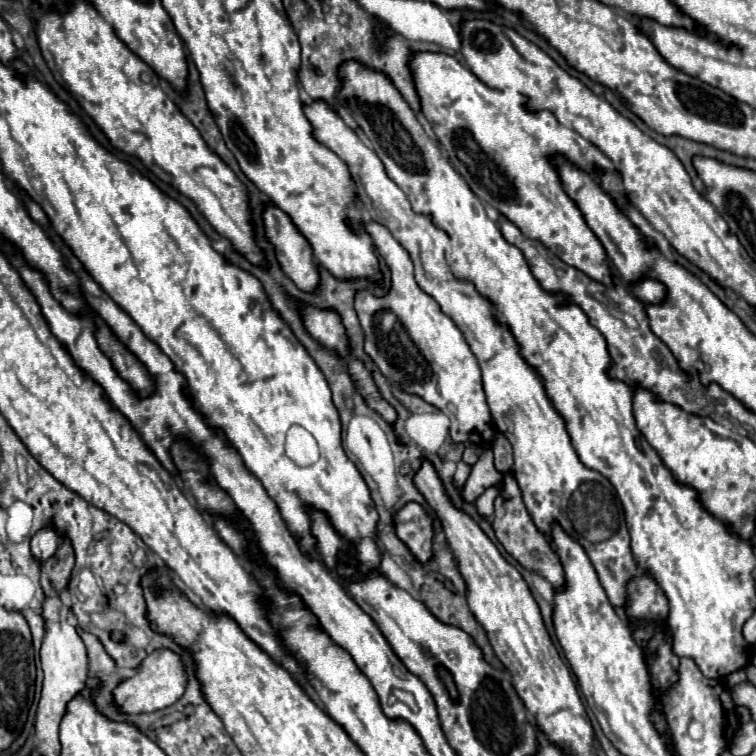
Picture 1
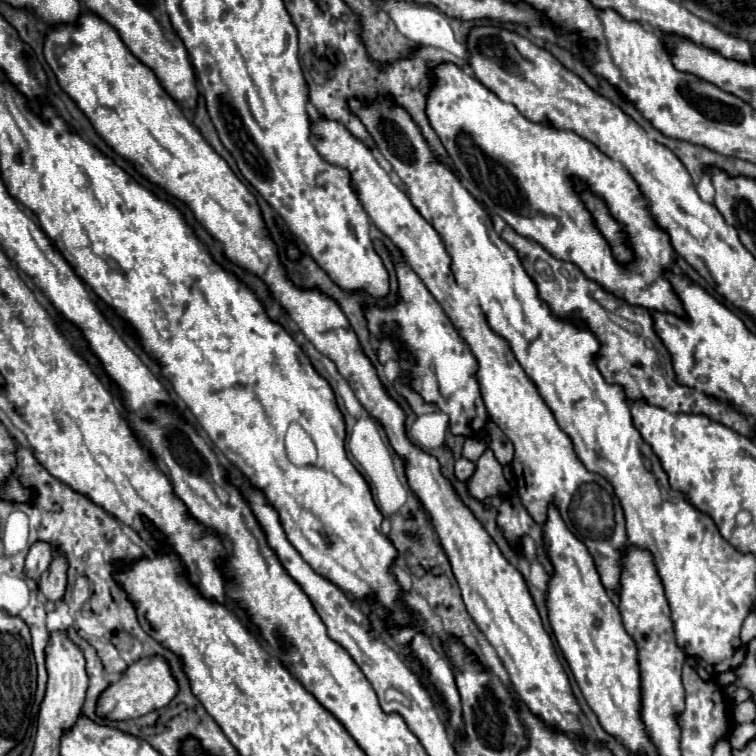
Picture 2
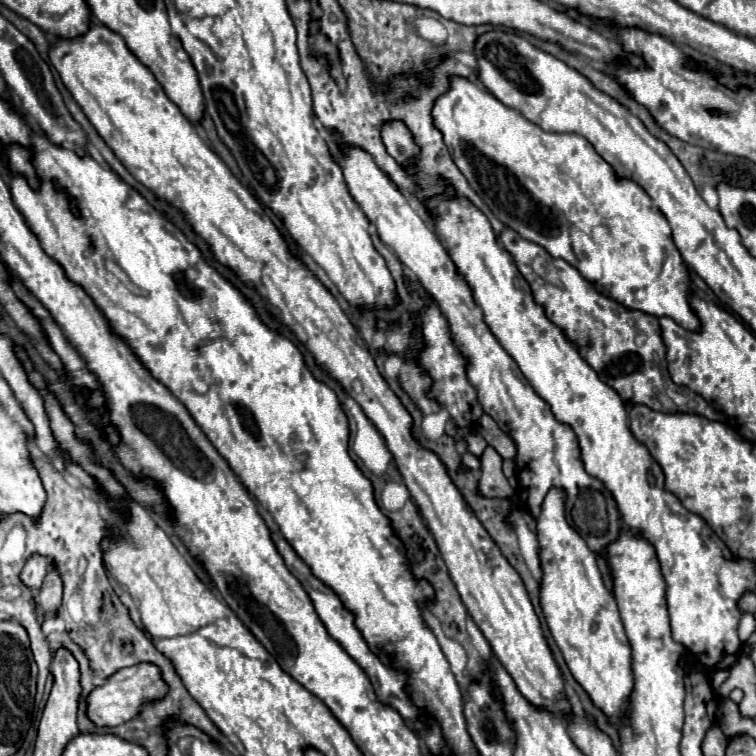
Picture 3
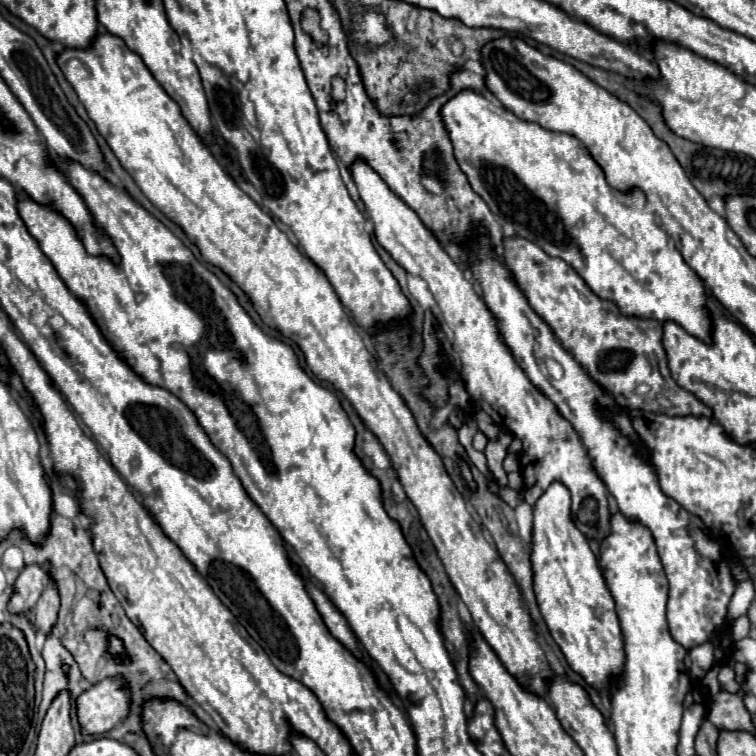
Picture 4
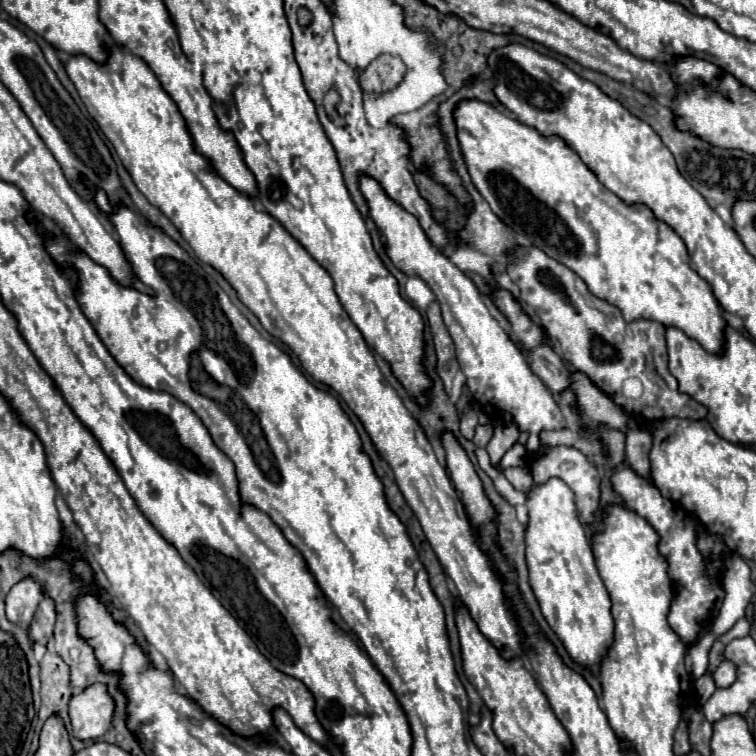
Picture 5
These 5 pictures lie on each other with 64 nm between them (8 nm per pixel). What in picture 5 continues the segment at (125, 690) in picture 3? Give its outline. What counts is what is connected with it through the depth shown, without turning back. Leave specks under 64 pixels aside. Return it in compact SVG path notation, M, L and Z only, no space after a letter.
M92 684L68 702L72 734L78 740L94 740L104 736L112 726L114 700L104 684Z

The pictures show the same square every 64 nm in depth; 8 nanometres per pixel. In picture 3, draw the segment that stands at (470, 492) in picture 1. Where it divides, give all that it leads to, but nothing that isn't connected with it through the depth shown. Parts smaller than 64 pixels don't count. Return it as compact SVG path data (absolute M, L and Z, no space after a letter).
M488 446L480 456L482 470L480 470L480 494L488 498L508 498L514 490L510 488L504 472L502 472L502 456Z

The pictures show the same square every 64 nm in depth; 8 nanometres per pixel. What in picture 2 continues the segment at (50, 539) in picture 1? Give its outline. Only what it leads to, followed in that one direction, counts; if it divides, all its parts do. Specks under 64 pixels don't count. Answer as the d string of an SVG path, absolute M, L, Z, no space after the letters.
M36 542L34 546L30 546L28 554L26 554L26 566L24 572L28 578L32 580L40 580L40 576L46 572L46 568L52 562L52 548L46 542Z

